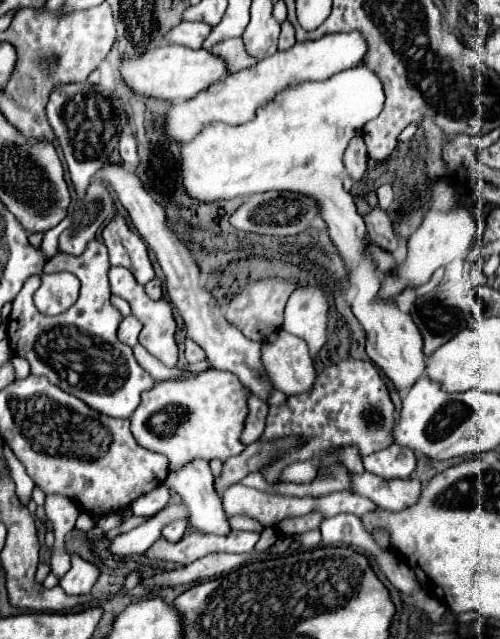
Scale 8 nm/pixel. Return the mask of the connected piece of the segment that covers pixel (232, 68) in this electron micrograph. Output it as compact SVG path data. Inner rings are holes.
M231 38L219 42L212 47L211 53L215 53L219 59L225 61L229 75L255 63L255 61L251 61L251 57L247 57L247 51L243 49L241 38Z

